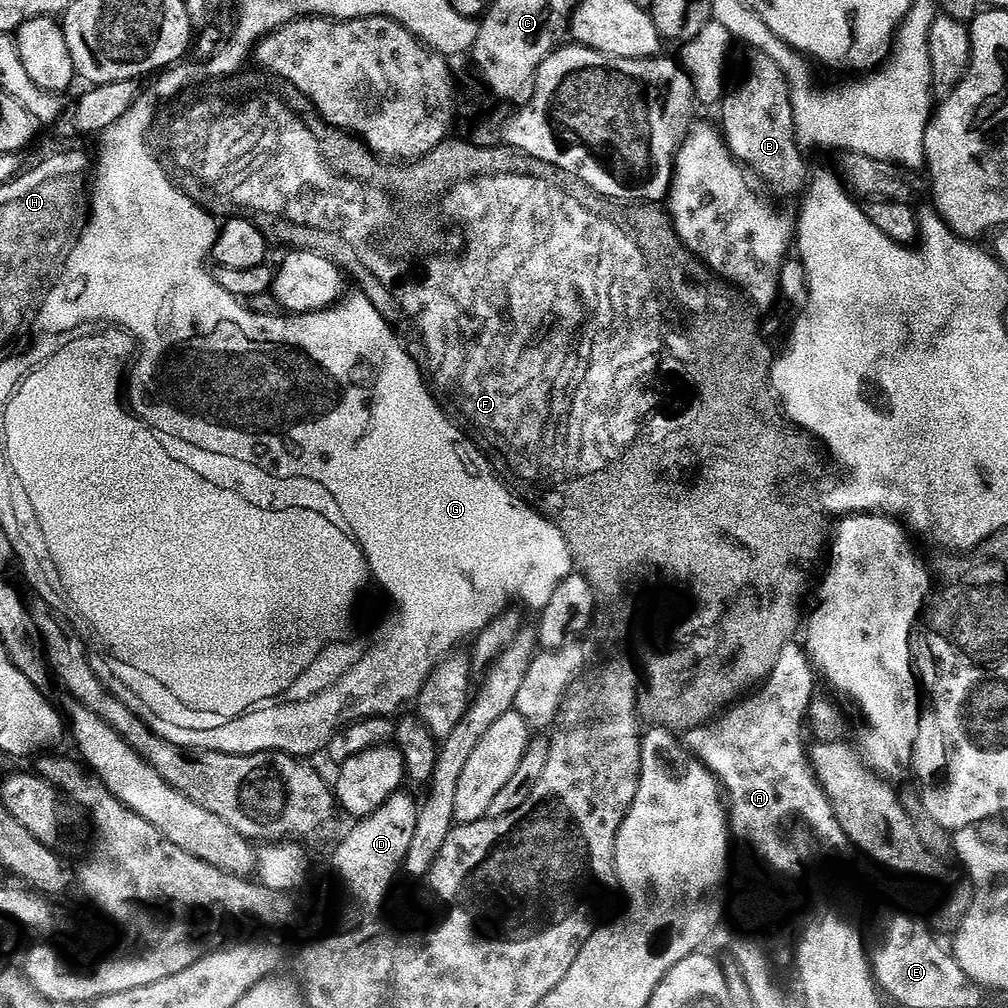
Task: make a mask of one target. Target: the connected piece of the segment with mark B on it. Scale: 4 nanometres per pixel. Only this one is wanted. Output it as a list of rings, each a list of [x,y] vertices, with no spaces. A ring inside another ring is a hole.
[[[749,51],[747,55],[748,73],[744,81],[733,92],[731,89],[719,105],[719,127],[732,156],[749,173],[757,172],[780,196],[799,197],[809,183],[810,171],[804,165],[802,149],[796,143],[788,83],[782,70],[774,66],[766,54]]]

